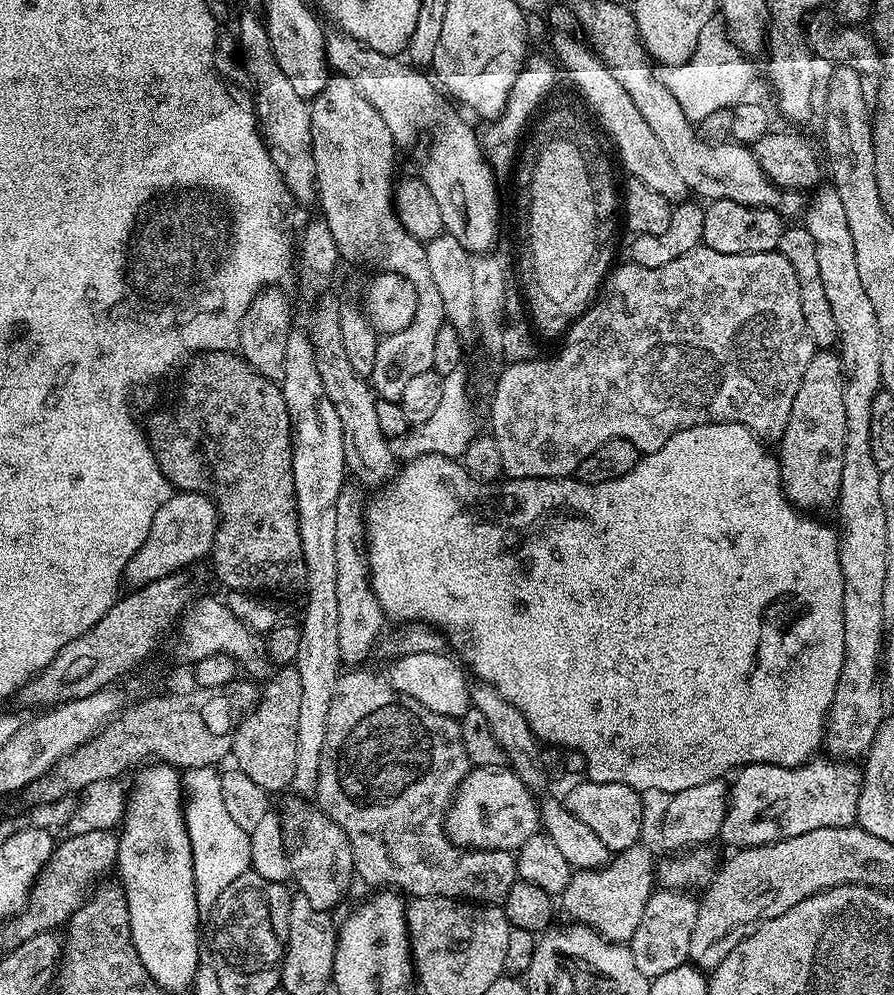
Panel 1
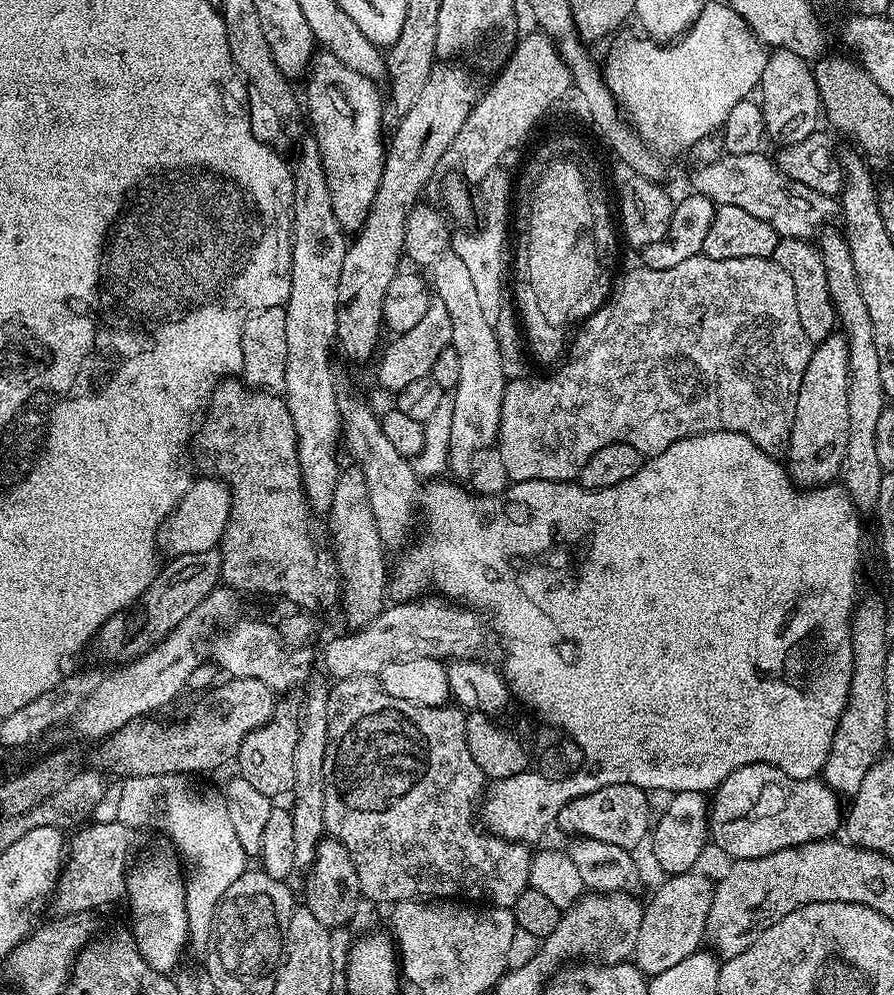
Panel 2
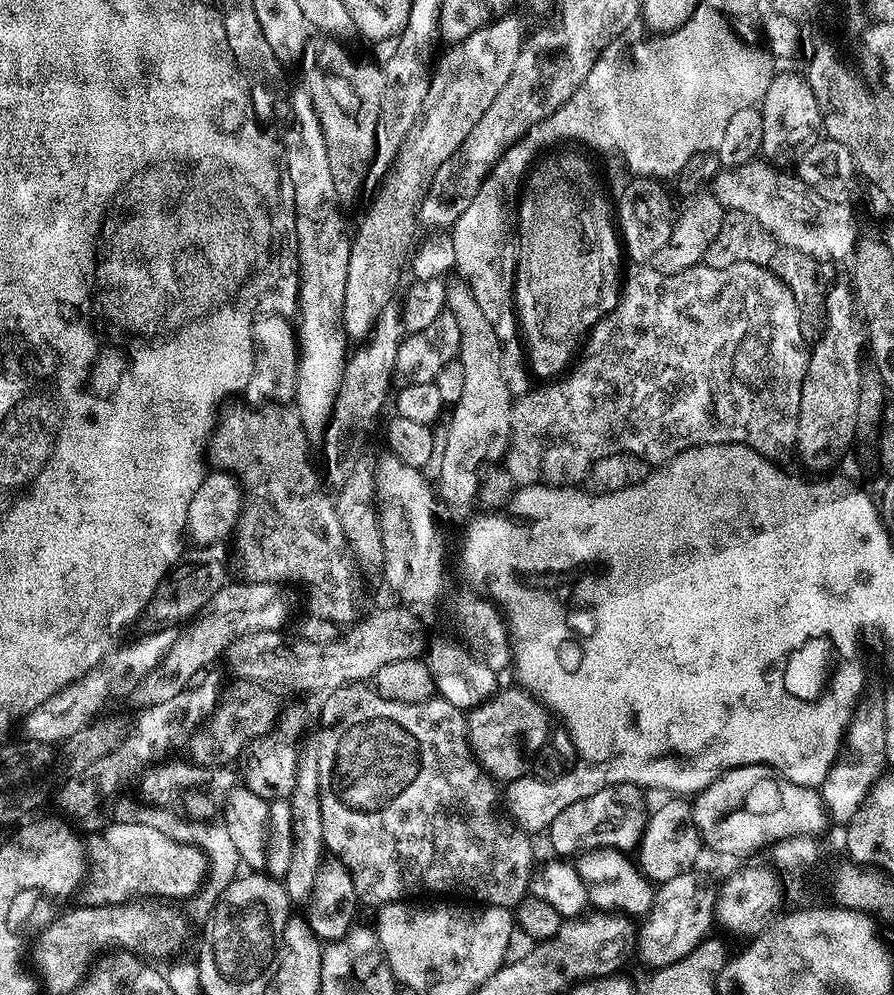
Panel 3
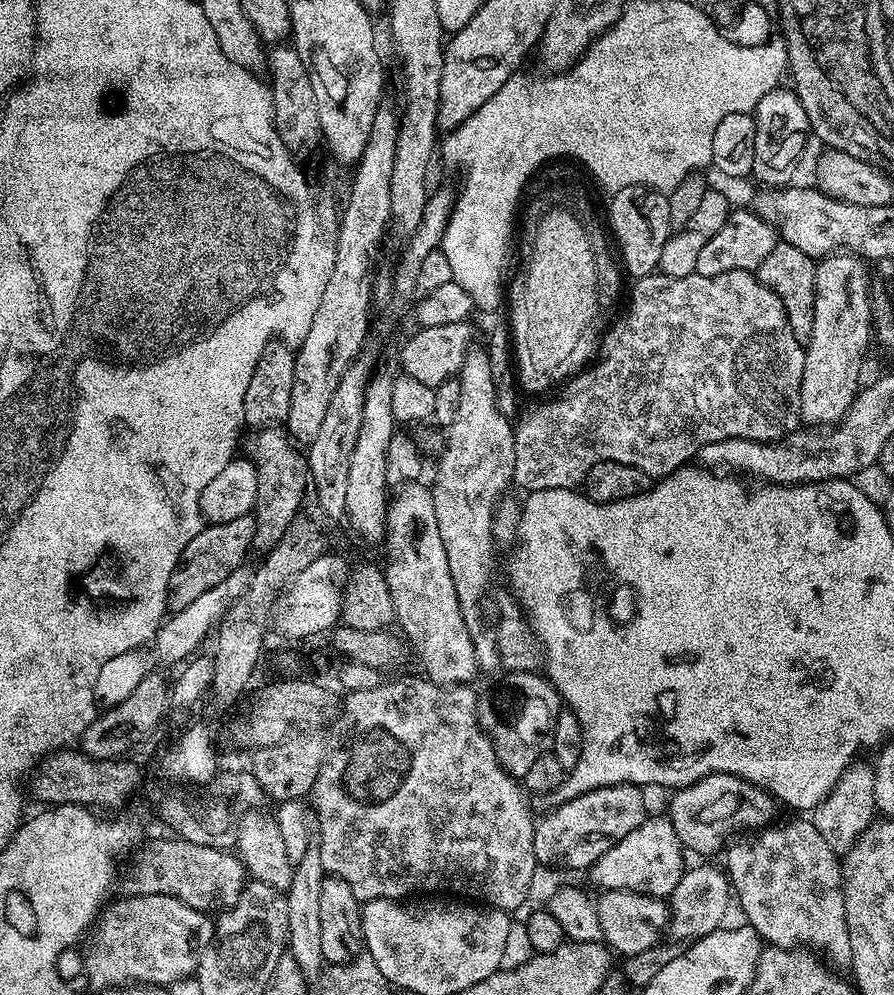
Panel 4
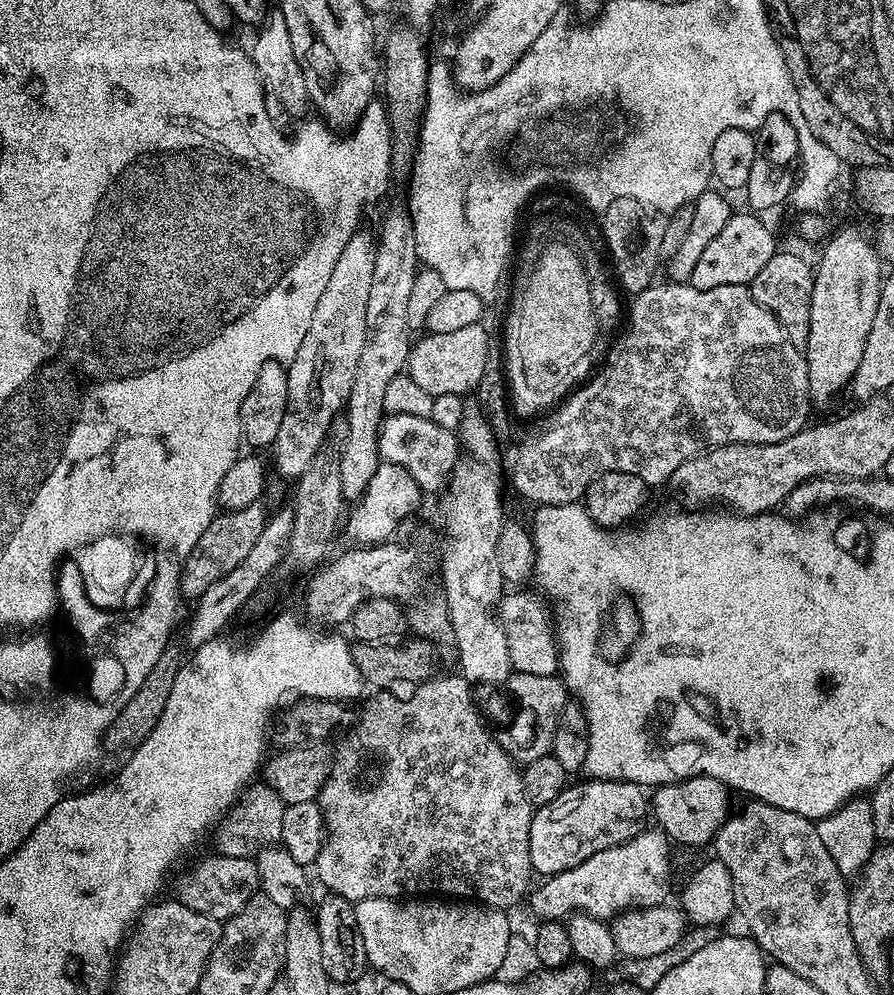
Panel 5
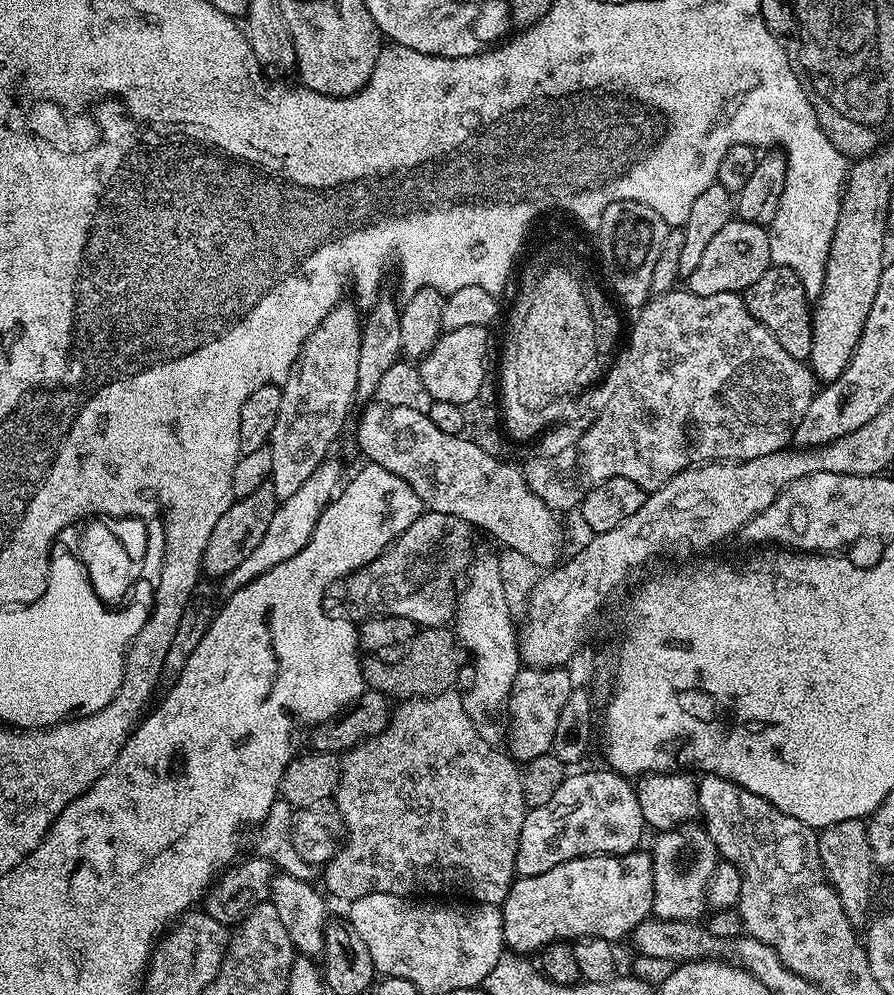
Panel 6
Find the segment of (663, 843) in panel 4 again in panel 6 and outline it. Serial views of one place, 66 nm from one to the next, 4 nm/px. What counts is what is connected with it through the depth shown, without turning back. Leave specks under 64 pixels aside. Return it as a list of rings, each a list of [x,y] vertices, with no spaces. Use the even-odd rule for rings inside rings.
[[[637,850],[624,856],[579,856],[554,866],[554,870],[546,870],[546,874],[521,876],[512,881],[510,894],[502,905],[504,942],[516,954],[532,954],[555,940],[575,942],[585,936],[619,942],[623,936],[631,937],[634,929],[652,916],[653,904],[654,870],[647,851]]]

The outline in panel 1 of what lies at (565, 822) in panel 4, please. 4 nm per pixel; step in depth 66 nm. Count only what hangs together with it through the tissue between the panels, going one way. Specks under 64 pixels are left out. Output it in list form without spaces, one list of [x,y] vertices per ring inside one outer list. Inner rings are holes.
[[[584,778],[568,792],[566,805],[570,814],[584,822],[598,834],[609,853],[625,852],[640,839],[644,828],[644,804],[641,793],[622,782],[594,782]]]

